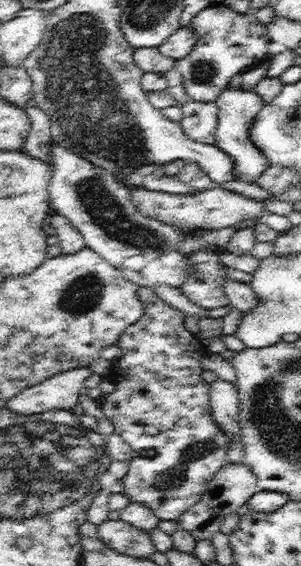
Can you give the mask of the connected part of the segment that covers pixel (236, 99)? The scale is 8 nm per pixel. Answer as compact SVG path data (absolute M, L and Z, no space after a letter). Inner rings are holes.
M239 87L227 88L216 102L220 107L220 125L217 131L217 145L221 146L228 154L231 154L237 162L237 174L239 179L259 183L263 173L271 168L271 161L267 154L255 143L252 131L255 121L267 106L267 100L257 92L257 89L249 90Z

